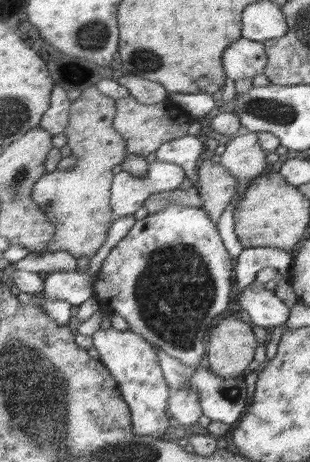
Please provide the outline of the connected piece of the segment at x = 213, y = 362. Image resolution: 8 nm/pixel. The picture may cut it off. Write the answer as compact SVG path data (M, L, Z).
M238 316L227 317L210 331L207 367L222 378L238 377L254 360L256 348L258 342L248 323Z

